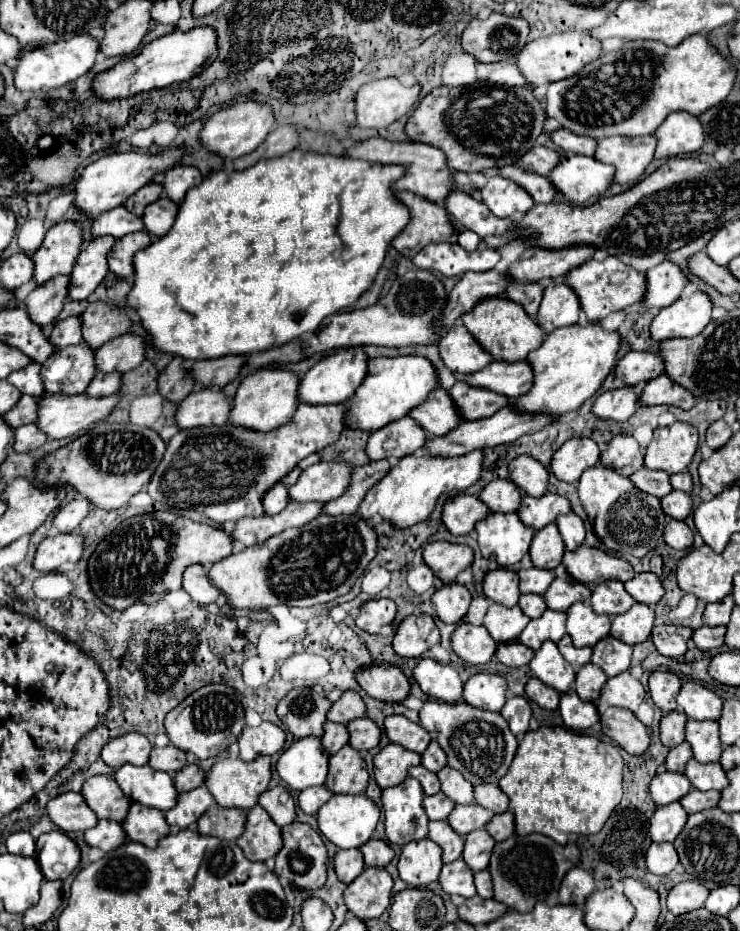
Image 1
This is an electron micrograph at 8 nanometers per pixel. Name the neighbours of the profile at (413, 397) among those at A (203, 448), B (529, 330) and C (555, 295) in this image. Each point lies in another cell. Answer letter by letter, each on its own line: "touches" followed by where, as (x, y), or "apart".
A: touches (344, 415)
B: apart
C: apart

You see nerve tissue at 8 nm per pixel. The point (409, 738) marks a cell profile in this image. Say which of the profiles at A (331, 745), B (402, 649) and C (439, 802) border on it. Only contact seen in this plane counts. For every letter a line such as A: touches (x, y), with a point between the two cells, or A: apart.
A: apart
B: apart
C: apart

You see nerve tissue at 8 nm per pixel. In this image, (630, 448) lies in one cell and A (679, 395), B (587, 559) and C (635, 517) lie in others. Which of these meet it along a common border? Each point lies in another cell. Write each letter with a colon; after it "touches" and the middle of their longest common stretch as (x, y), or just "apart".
A: apart
B: apart
C: touches (614, 470)

